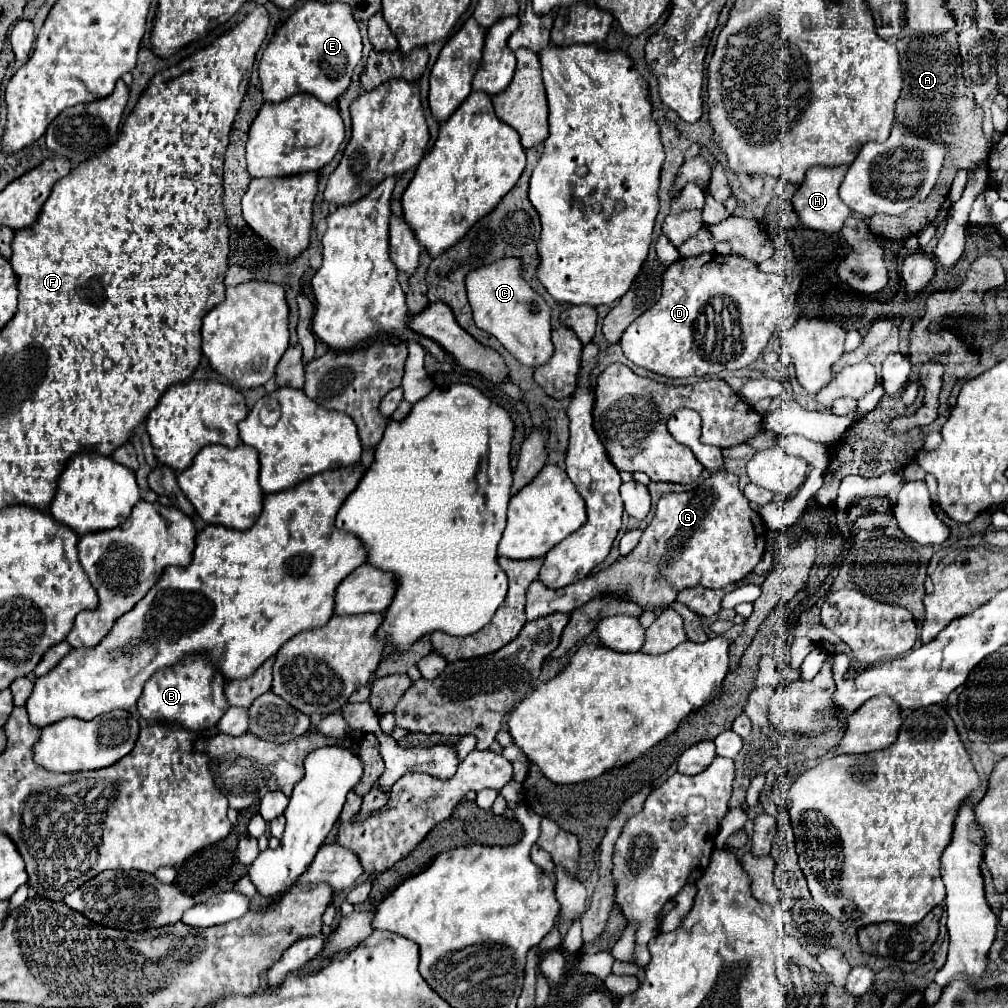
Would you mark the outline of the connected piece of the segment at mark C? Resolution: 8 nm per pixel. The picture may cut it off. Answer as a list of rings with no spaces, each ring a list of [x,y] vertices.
[[[501,258],[489,266],[479,266],[467,274],[465,282],[475,324],[495,336],[521,364],[537,368],[553,356],[551,308],[523,278],[523,262],[519,258]]]

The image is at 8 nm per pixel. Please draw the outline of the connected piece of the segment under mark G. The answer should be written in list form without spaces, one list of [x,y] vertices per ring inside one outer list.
[[[715,472],[693,490],[661,496],[655,518],[643,532],[639,546],[629,556],[619,558],[607,570],[559,590],[551,590],[543,582],[535,580],[527,588],[527,622],[555,612],[571,614],[591,600],[595,592],[619,590],[623,596],[639,600],[639,604],[663,606],[673,602],[677,592],[687,586],[723,588],[739,582],[755,568],[763,552],[765,526],[737,488],[737,476],[731,472]]]

